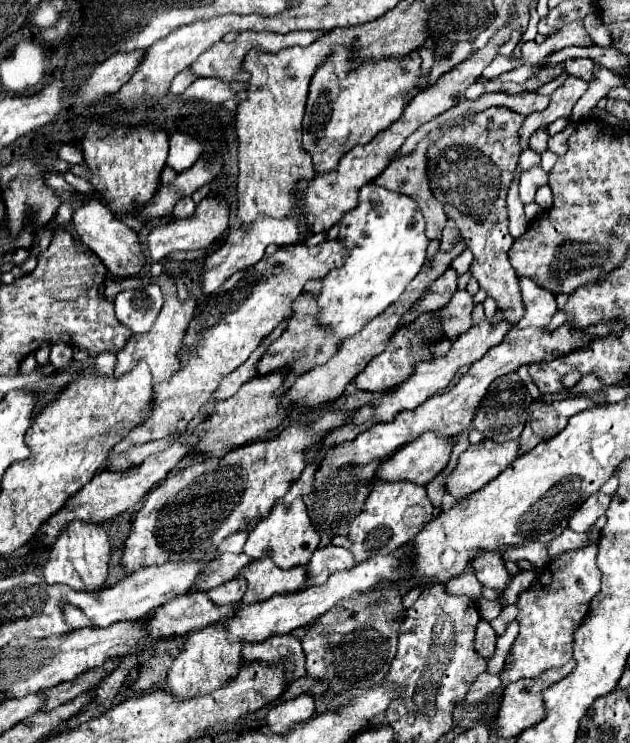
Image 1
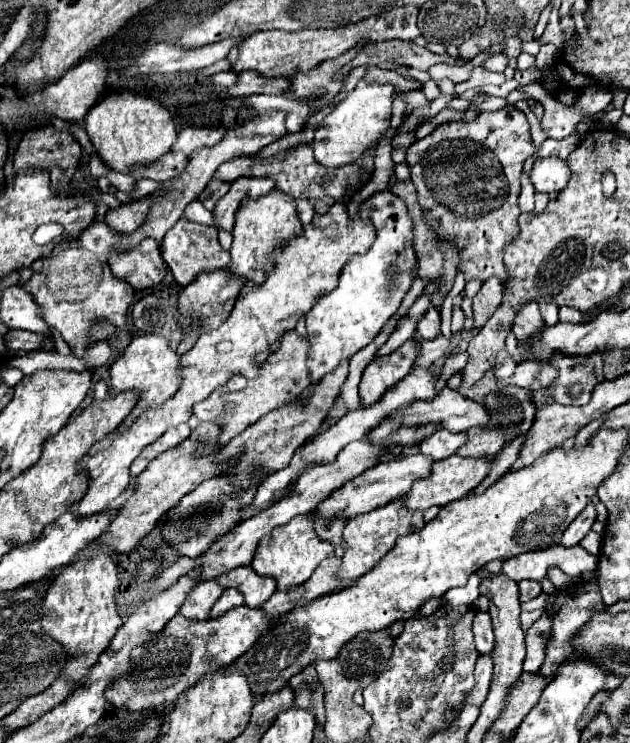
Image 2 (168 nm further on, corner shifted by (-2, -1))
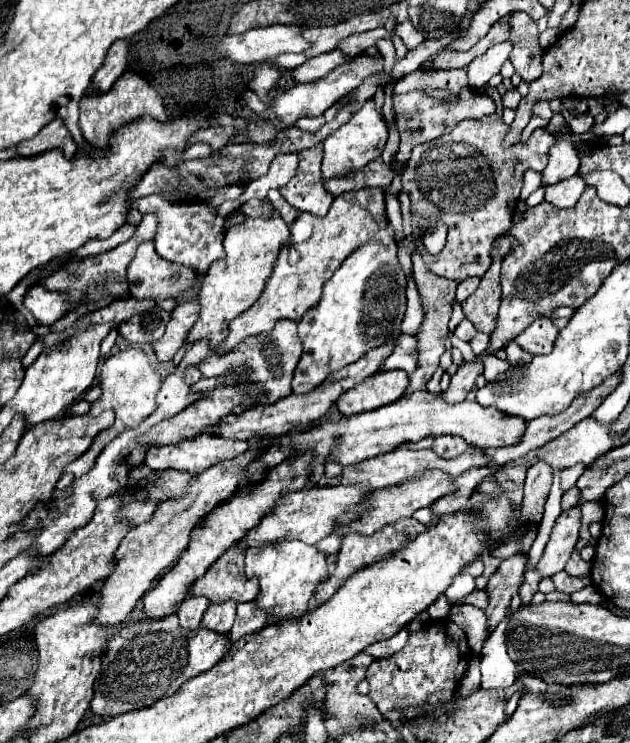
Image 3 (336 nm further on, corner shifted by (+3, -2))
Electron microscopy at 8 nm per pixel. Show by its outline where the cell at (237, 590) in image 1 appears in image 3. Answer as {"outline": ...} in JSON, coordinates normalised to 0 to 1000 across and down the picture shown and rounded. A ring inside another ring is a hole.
{"outline":[[[356,810],[346,816],[330,816],[321,832],[321,845],[340,848],[346,853],[362,853],[375,829],[375,810]]]}

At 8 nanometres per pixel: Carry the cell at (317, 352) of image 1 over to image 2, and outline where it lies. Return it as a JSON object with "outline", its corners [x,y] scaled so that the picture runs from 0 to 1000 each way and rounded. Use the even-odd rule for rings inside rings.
{"outline":[[[459,443],[443,464],[443,472],[437,472],[430,480],[424,480],[424,486],[417,489],[414,505],[405,510],[389,510],[386,505],[373,505],[367,513],[360,513],[354,521],[341,524],[329,537],[316,540],[316,545],[306,548],[306,559],[316,567],[335,567],[341,561],[348,561],[348,550],[354,550],[354,540],[367,540],[373,545],[373,550],[354,561],[354,599],[373,588],[376,583],[383,583],[392,572],[405,569],[411,561],[417,561],[417,556],[440,550],[443,545],[452,545],[456,540],[475,534],[481,529],[484,521],[490,521],[490,497],[487,497],[487,483],[490,483],[490,459],[481,456],[468,443]]]}

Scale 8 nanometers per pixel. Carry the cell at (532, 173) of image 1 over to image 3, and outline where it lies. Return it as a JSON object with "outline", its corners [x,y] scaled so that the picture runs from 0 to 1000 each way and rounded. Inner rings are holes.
{"outline":[[[889,188],[873,202],[870,223],[860,231],[860,245],[867,250],[883,248],[889,242],[898,242],[898,240],[917,234],[917,226],[921,226],[921,207],[917,207],[914,197],[905,188]]]}

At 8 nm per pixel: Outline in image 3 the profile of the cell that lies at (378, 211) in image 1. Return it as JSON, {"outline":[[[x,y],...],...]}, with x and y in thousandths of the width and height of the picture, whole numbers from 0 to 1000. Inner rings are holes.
{"outline":[[[606,307],[581,331],[556,342],[530,371],[517,377],[508,406],[473,433],[473,452],[483,474],[463,511],[467,530],[498,525],[521,503],[565,487],[584,471],[613,463],[616,455],[635,444],[644,420],[644,374],[632,355],[629,336],[622,307]]]}

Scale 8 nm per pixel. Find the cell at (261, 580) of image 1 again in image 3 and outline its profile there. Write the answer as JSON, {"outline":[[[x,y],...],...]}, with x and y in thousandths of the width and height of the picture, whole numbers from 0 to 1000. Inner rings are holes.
{"outline":[[[379,729],[359,740],[330,764],[330,770],[298,791],[298,802],[324,802],[337,813],[359,808],[400,810],[410,802],[410,783],[403,783],[403,778],[390,778],[390,742],[390,735]]]}

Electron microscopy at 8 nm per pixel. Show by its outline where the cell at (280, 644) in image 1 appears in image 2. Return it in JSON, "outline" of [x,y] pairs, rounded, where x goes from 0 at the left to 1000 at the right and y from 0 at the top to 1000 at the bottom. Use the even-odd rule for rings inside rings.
{"outline":[[[487,895],[459,914],[462,927],[468,927],[468,949],[475,954],[494,954],[503,965],[503,973],[516,970],[516,954],[513,954],[513,922],[503,914],[500,898]]]}

